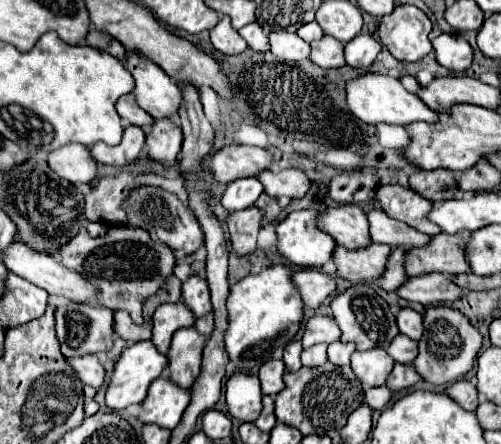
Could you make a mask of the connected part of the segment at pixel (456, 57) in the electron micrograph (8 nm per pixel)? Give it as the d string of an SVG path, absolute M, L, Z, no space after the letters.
M440 34L432 40L438 64L452 72L464 72L472 62L472 48L460 34Z

